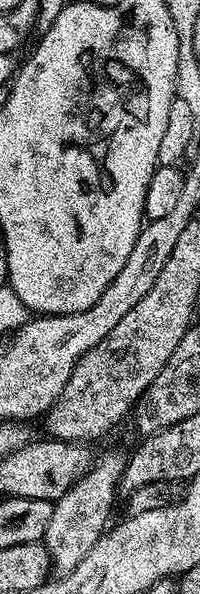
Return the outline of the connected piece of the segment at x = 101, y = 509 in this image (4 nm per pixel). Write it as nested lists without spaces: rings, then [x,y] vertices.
[[[106,452],[99,460],[97,457],[90,469],[70,487],[68,494],[61,496],[54,504],[52,522],[48,522],[44,543],[50,551],[50,563],[55,573],[75,571],[81,559],[96,545],[103,532],[107,531],[106,519],[110,516],[114,495],[119,495],[126,462],[127,457],[118,452]]]

